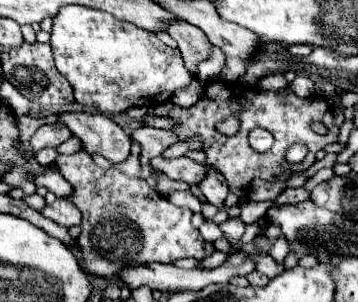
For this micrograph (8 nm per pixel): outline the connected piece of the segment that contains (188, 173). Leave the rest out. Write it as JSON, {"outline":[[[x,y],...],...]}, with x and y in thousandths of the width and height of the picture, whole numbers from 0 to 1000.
{"outline":[[[517,513],[489,520],[489,526],[433,520],[433,526],[422,526],[422,546],[433,560],[450,560],[472,593],[517,599],[517,606],[539,606],[539,613],[550,613],[567,593],[567,573],[578,573],[578,546],[561,546]]]}

